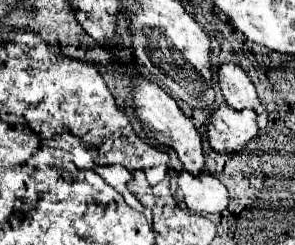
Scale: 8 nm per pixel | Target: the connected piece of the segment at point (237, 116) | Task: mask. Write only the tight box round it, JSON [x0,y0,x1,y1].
[208,106,260,154]

